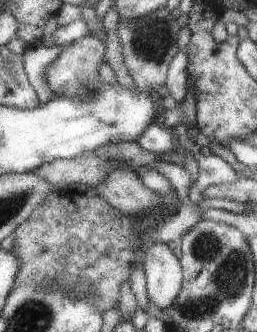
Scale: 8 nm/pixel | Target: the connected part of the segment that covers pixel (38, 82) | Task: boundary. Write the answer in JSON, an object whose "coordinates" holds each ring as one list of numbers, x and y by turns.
{"coordinates":[[39,45,37,47,27,46,22,54,22,65,27,73,27,78,31,86,35,89,39,102,47,104,51,101,51,89,48,87,45,71,47,66,59,56,59,53,66,46,45,47]]}

